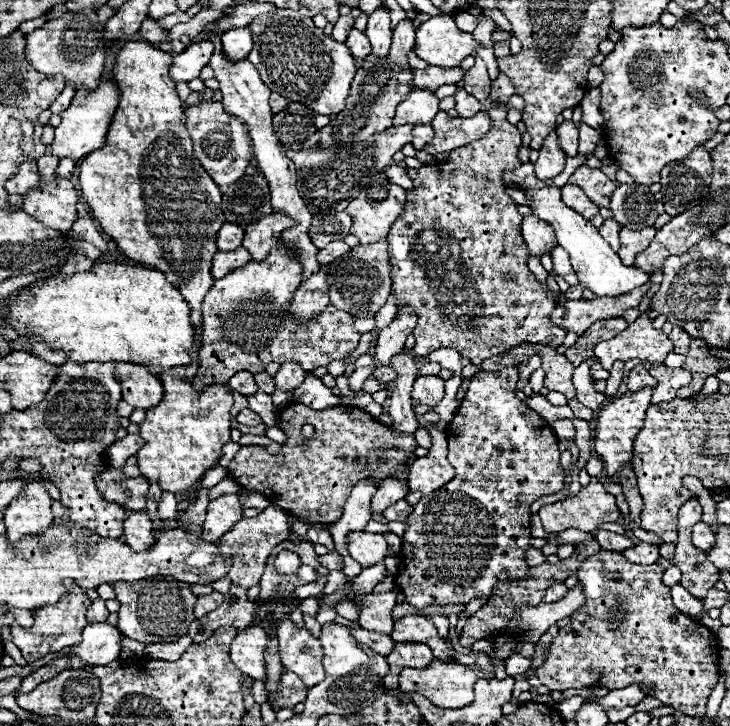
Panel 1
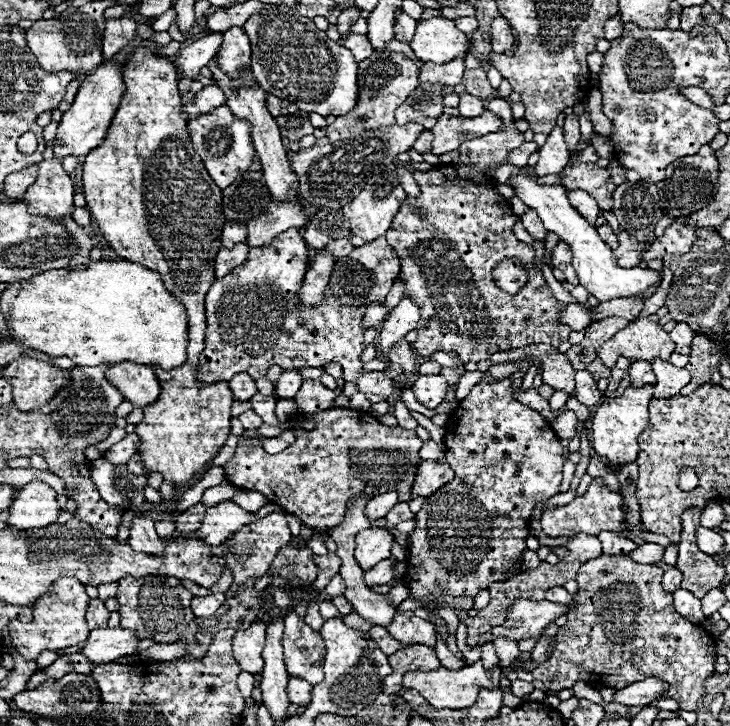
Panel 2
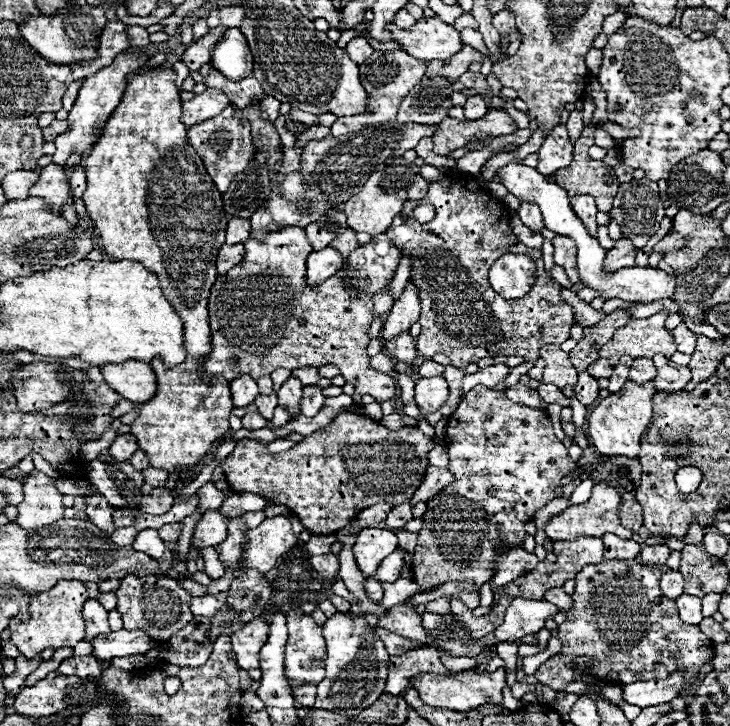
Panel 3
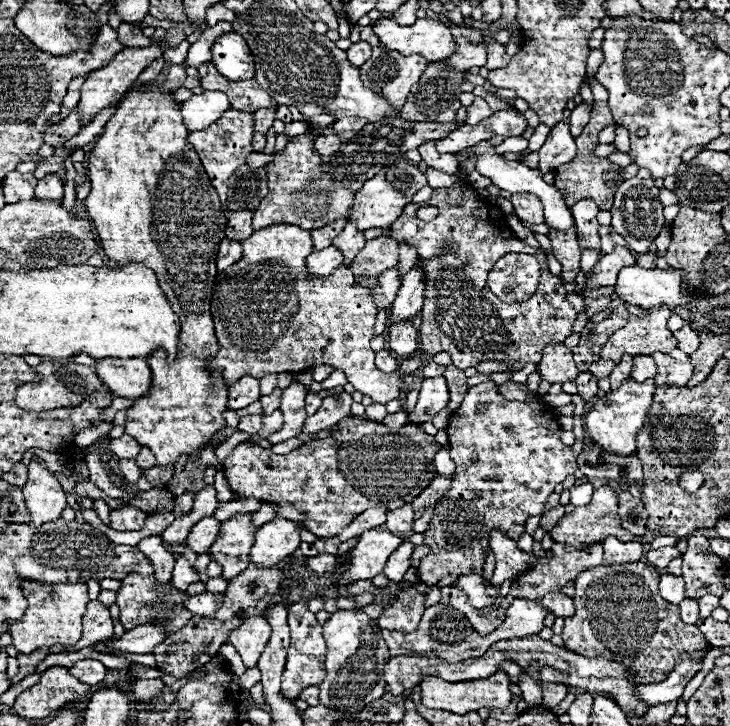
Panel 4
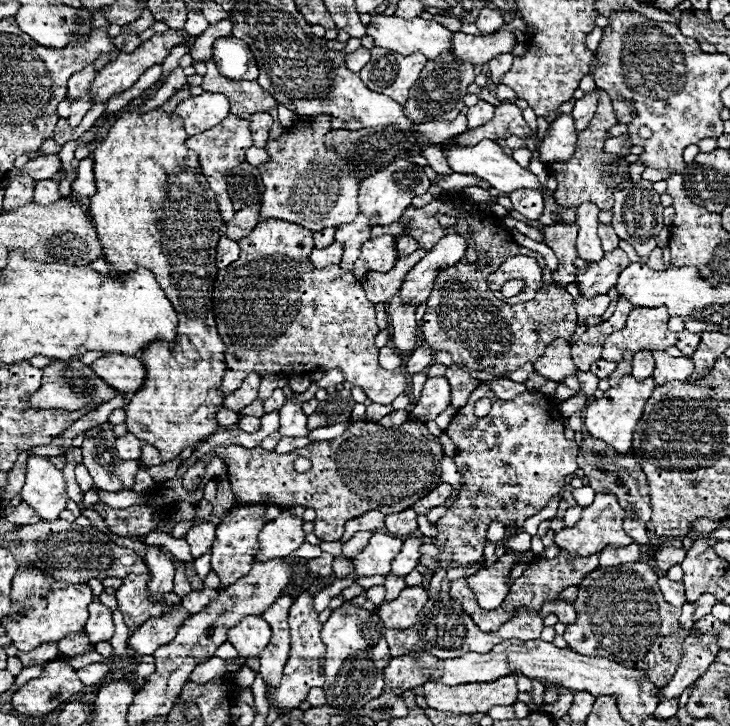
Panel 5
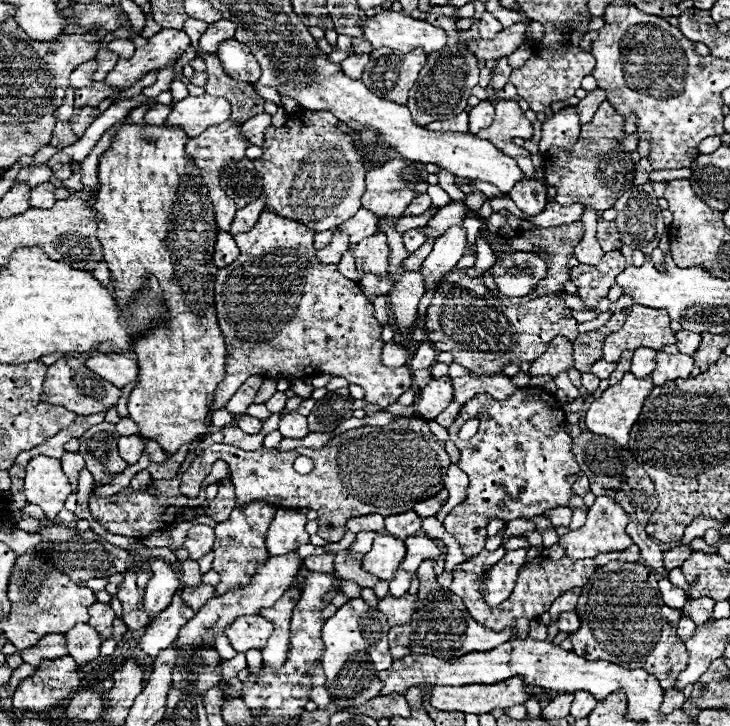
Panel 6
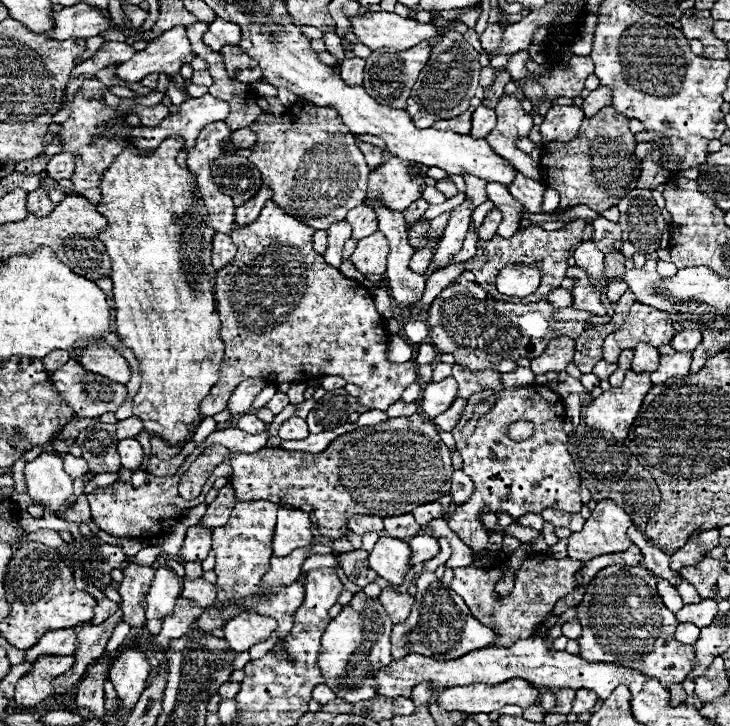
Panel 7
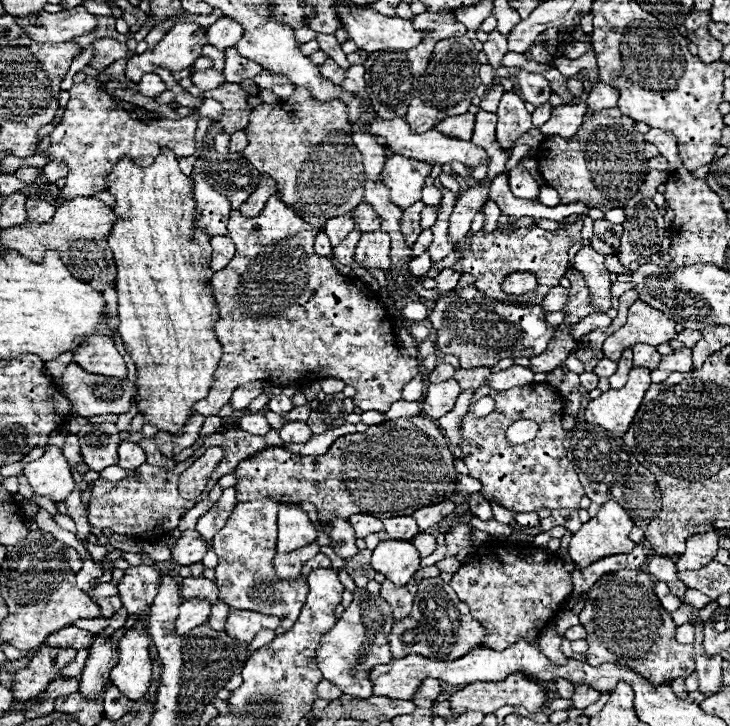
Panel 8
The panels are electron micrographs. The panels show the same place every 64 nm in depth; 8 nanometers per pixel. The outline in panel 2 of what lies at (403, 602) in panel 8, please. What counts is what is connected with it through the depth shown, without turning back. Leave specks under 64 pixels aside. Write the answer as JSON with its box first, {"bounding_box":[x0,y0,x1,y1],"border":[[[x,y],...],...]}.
{"bounding_box":[386,612,436,648],"border":[[[396,612],[386,630],[404,644],[428,644],[432,648],[436,646],[434,626],[418,618],[414,612]]]}

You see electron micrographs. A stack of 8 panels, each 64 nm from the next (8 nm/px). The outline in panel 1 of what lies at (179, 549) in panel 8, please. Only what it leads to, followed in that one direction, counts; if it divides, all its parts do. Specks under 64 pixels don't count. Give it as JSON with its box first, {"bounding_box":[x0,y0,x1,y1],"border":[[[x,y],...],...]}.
{"bounding_box":[202,488,246,542],"border":[[[240,488],[238,494],[226,494],[216,500],[210,500],[208,512],[206,512],[206,522],[202,524],[202,536],[204,540],[210,542],[220,542],[226,532],[230,532],[236,526],[236,520],[242,520],[242,504],[240,504],[240,494],[246,492]]]}

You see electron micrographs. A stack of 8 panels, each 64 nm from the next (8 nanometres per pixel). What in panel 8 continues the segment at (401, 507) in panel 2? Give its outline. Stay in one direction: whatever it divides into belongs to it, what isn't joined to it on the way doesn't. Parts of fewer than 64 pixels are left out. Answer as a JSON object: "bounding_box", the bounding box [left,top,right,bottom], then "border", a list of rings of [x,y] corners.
{"bounding_box":[384,516,420,540],"border":[[[396,516],[396,518],[386,518],[384,520],[384,530],[396,538],[396,540],[414,540],[420,530],[412,516]]]}

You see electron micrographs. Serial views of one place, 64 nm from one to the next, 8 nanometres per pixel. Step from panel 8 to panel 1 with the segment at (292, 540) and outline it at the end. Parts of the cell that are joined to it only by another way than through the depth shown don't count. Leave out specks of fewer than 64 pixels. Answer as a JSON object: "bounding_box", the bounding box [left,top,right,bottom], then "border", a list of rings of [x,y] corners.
{"bounding_box":[220,504,290,588],"border":[[[270,504],[268,508],[264,508],[264,512],[260,516],[256,516],[256,518],[240,520],[234,526],[234,530],[230,530],[220,540],[220,554],[224,558],[232,560],[232,566],[228,570],[228,578],[232,580],[232,584],[244,586],[244,588],[250,588],[250,586],[258,584],[260,578],[262,578],[262,572],[266,568],[268,556],[272,554],[276,544],[288,540],[288,536],[290,536],[288,514],[284,510],[280,510],[280,506],[276,506],[276,504]]]}

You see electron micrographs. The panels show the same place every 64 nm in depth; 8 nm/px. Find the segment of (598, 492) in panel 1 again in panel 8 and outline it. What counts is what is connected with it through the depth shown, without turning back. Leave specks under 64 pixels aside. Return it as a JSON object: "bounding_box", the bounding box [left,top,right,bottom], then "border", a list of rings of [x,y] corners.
{"bounding_box":[568,500,636,568],"border":[[[610,500],[610,502],[602,504],[598,516],[590,518],[586,524],[582,524],[582,528],[578,532],[572,534],[568,552],[570,552],[576,568],[586,568],[588,564],[592,564],[592,560],[600,560],[604,556],[616,556],[616,554],[632,552],[636,542],[632,542],[628,538],[630,530],[632,530],[632,518],[626,514],[626,510],[618,502]]]}

